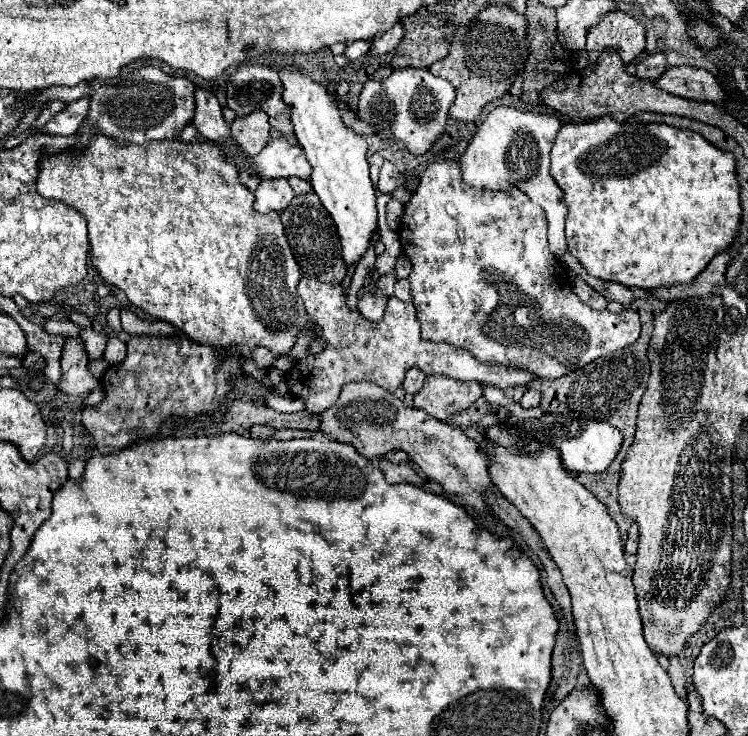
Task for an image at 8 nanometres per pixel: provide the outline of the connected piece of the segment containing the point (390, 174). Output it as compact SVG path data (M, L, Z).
M389 161L383 163L381 173L379 173L379 191L381 193L389 193L393 189L397 189L401 185L401 175L397 171L397 167Z

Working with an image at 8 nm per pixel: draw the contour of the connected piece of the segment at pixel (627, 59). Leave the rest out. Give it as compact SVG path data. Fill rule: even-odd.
M611 11L587 29L589 61L607 47L617 49L623 63L631 63L645 49L645 27L623 11Z

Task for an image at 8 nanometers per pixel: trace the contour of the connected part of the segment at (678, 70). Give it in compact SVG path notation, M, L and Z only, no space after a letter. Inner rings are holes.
M687 65L671 67L659 79L655 79L655 85L671 95L681 95L685 99L713 103L721 103L725 99L721 87L707 69L695 69Z

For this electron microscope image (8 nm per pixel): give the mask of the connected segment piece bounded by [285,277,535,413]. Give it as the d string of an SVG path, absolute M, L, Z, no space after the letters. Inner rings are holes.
M303 277L297 287L299 297L305 303L305 311L309 321L319 327L305 327L301 329L293 349L289 351L289 359L293 361L291 375L285 375L285 383L289 387L291 397L299 397L305 403L309 413L323 413L339 399L341 387L351 381L371 381L387 391L395 391L403 379L405 371L411 367L419 367L425 375L447 375L457 381L479 381L481 385L495 385L503 391L511 391L513 387L525 385L527 381L535 379L531 373L515 367L499 367L487 365L477 361L465 349L451 347L449 343L433 343L421 337L421 327L417 319L417 309L413 303L403 303L397 297L389 297L385 315L381 321L369 321L363 317L359 309L349 309L347 305L347 291L343 283L321 283L317 279ZM313 341L325 341L325 349L321 353L311 355L309 347ZM311 371L311 375L305 375Z

